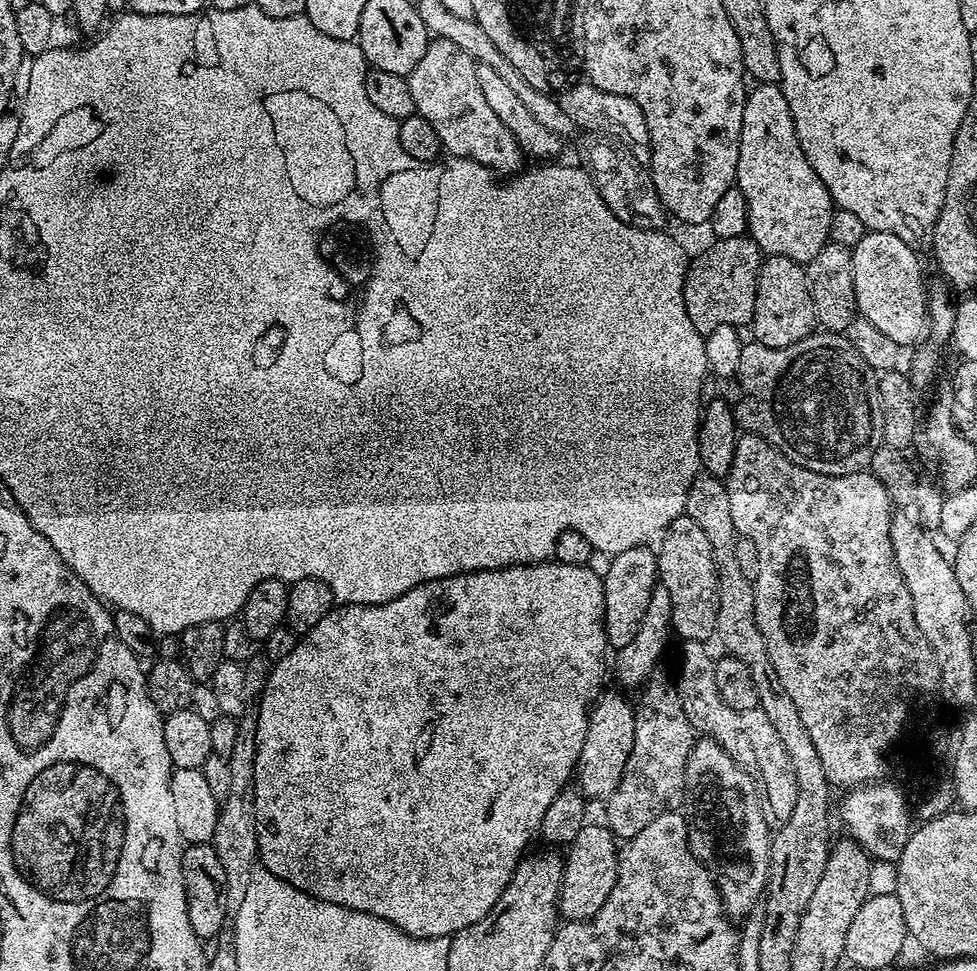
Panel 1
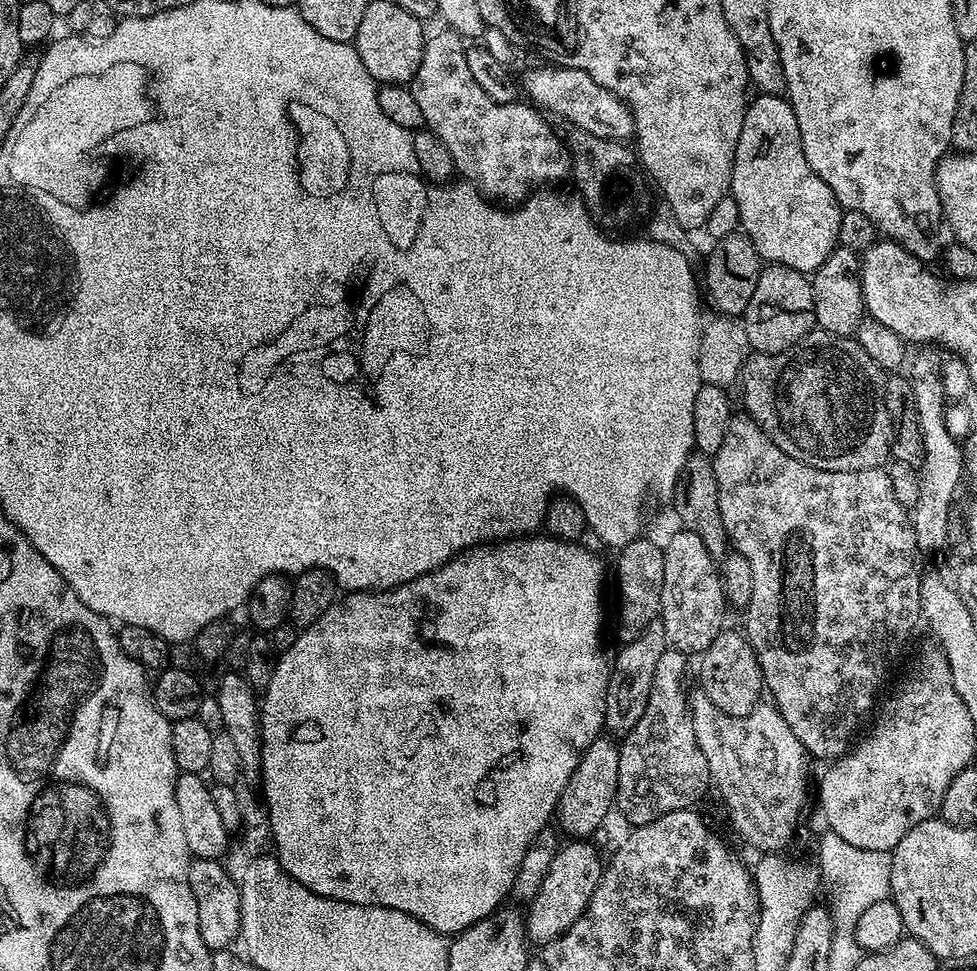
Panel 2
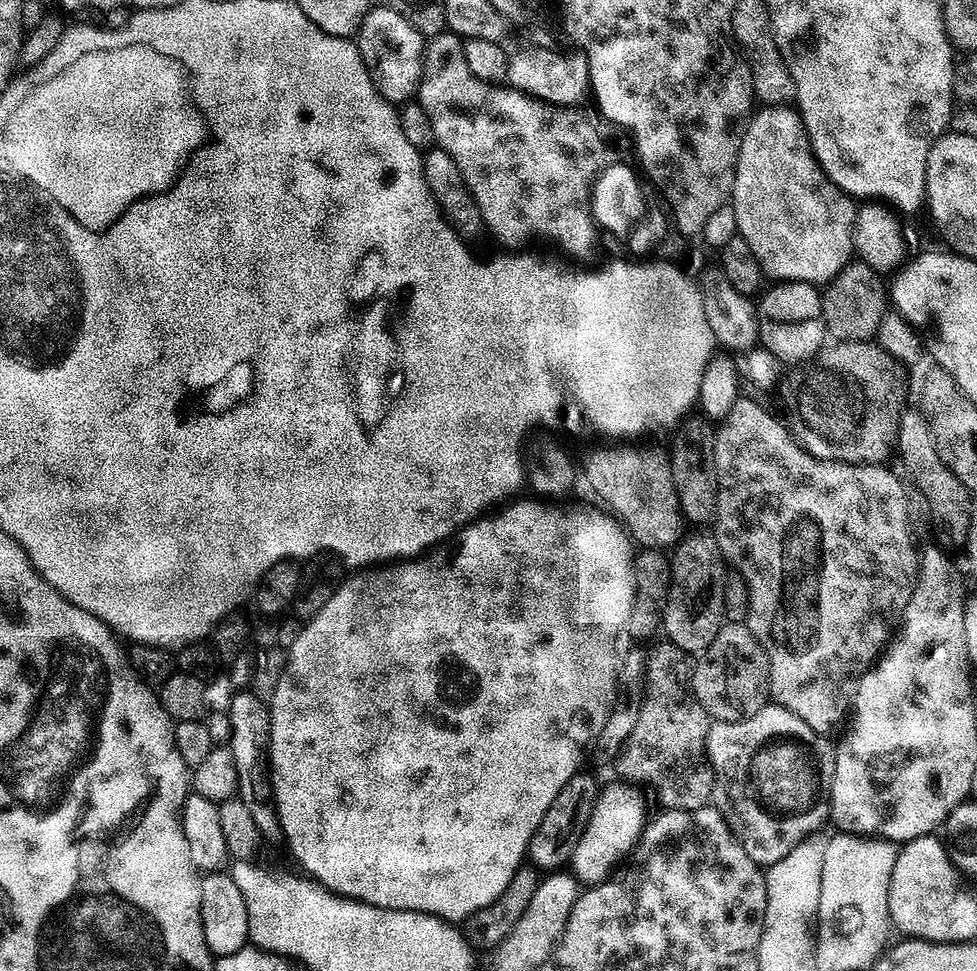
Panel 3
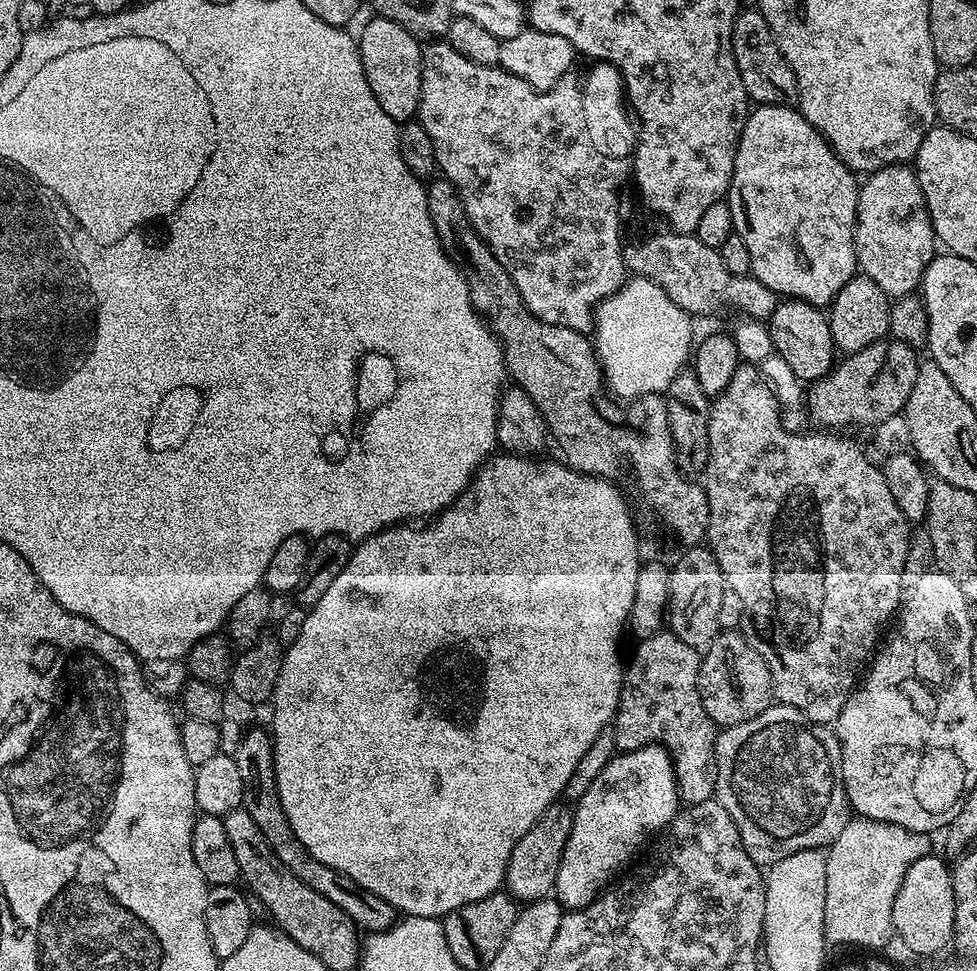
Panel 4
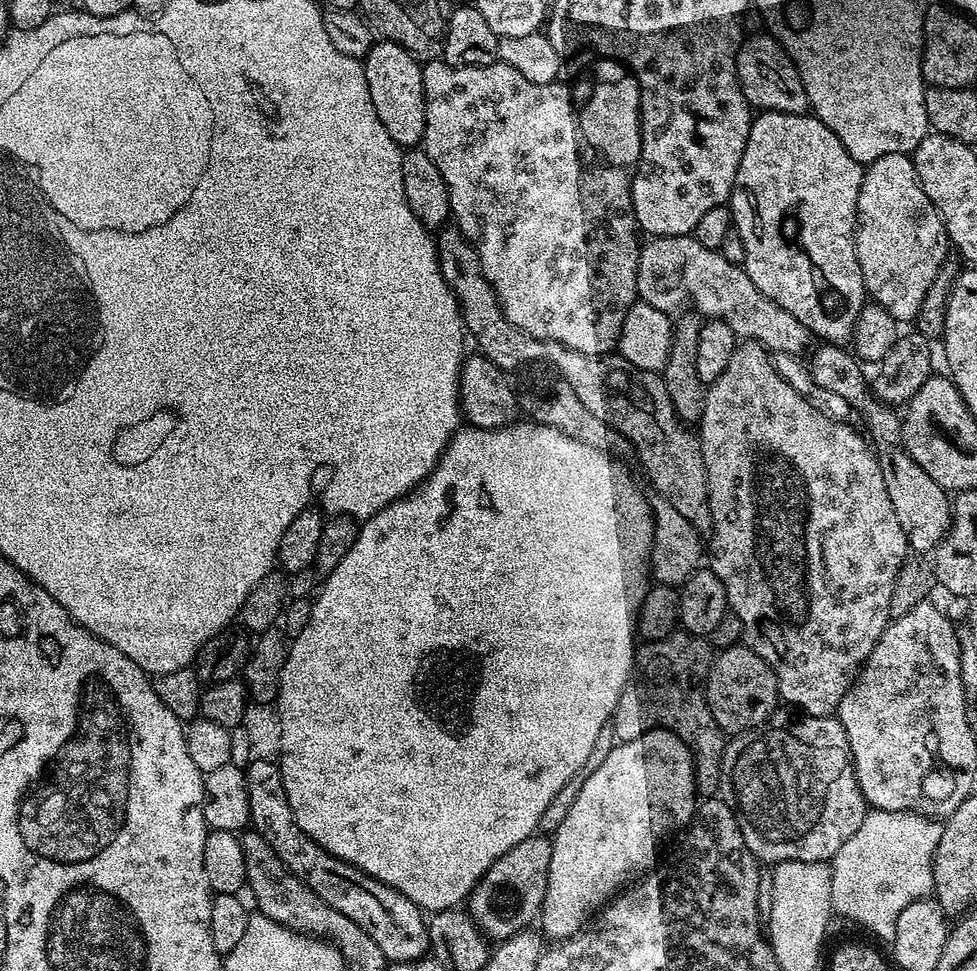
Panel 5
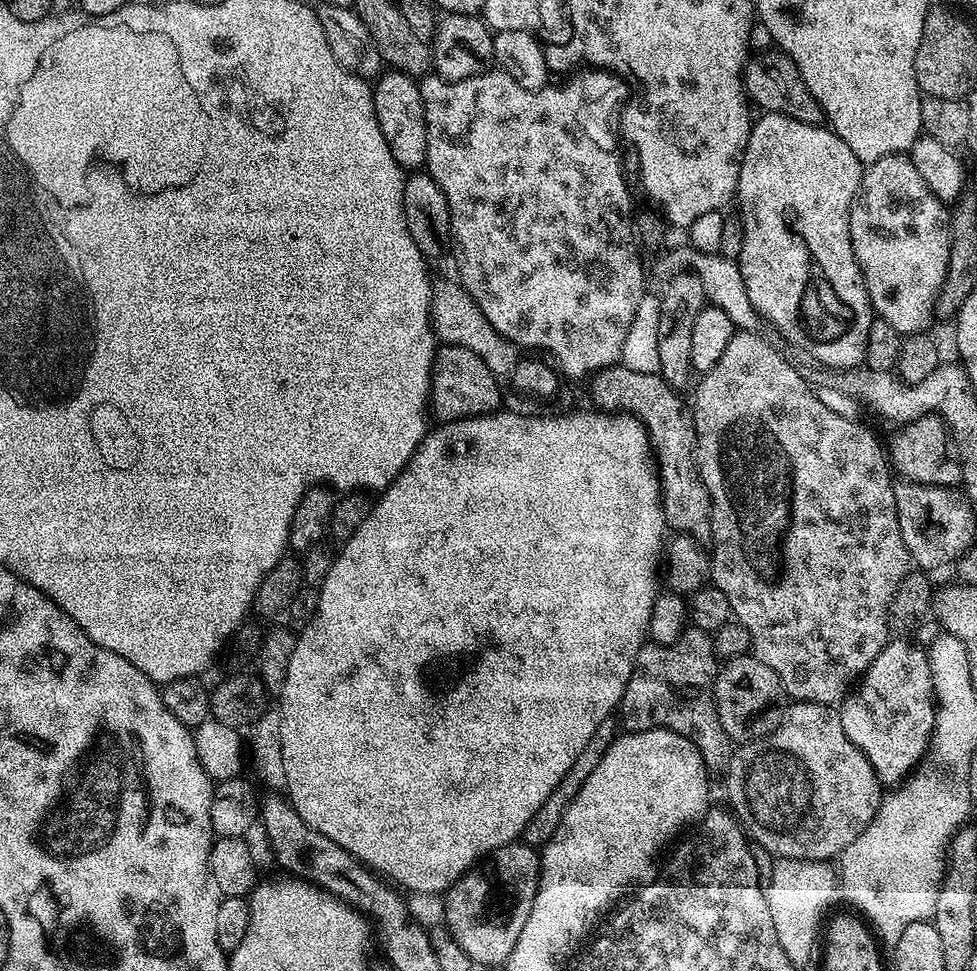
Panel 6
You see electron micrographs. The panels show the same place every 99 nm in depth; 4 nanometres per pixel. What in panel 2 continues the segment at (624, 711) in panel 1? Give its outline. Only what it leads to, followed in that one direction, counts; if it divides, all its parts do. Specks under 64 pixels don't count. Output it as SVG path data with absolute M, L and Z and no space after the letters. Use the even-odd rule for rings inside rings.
M598 738L590 742L590 746L582 754L578 766L574 766L574 774L570 774L570 782L566 782L566 790L562 790L560 800L556 804L555 819L560 819L558 828L568 838L588 838L591 832L600 828L600 823L613 811L618 786L618 758L620 749L617 741Z

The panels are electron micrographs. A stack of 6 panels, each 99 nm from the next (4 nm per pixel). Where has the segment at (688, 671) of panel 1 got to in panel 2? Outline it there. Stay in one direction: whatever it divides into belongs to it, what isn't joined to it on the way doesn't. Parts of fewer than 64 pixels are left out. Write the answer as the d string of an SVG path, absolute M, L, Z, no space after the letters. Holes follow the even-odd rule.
M702 690L693 691L688 697L688 707L692 713L692 725L694 726L694 738L698 738L698 746L702 750L702 754L706 754L706 762L708 763L708 775L711 783L720 790L721 796L724 798L725 804L728 806L728 812L732 818L732 824L736 827L741 838L745 840L752 848L757 848L760 854L776 854L788 844L788 839L796 832L796 823L800 820L800 815L804 812L804 803L808 800L808 763L810 757L806 749L802 746L802 742L798 742L798 738L794 738L794 730L790 730L790 726L786 726L786 722L782 718L780 709L771 703L764 702L755 708L750 714L745 716L731 716L722 710L718 710L718 706L714 706L714 702L710 702L710 698L706 698L706 694Z

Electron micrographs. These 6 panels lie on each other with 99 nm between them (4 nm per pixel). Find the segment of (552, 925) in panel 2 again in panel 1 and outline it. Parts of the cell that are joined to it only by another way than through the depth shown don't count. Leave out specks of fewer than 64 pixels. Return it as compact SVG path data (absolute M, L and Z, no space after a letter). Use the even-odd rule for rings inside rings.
M585 822L574 834L572 843L563 853L564 872L560 875L560 902L558 912L565 921L589 920L602 910L618 874L618 840L603 823Z

